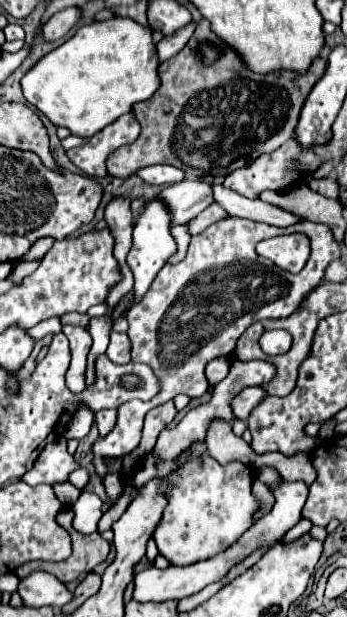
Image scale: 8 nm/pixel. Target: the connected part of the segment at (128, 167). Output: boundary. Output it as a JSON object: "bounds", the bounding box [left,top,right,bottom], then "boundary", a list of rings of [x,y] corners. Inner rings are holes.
{"bounds":[106,19,326,177],"boundary":[[[200,19],[196,23],[196,31],[186,43],[186,47],[174,55],[174,59],[168,59],[160,63],[158,67],[158,77],[160,77],[160,87],[158,91],[132,107],[134,117],[142,125],[140,137],[130,145],[130,147],[120,147],[118,151],[110,153],[110,159],[106,161],[108,175],[112,177],[132,177],[136,175],[142,167],[156,165],[156,163],[168,163],[180,169],[188,169],[180,159],[180,149],[188,151],[188,143],[198,135],[198,175],[228,175],[238,167],[244,167],[252,163],[260,153],[270,153],[278,149],[282,143],[286,143],[290,137],[294,137],[294,129],[300,117],[300,111],[304,107],[304,101],[316,81],[324,75],[326,61],[322,57],[314,59],[306,75],[296,75],[290,71],[282,73],[268,73],[268,75],[256,75],[248,71],[242,63],[242,59],[228,47],[224,45],[210,29],[210,23],[206,19]]]}

